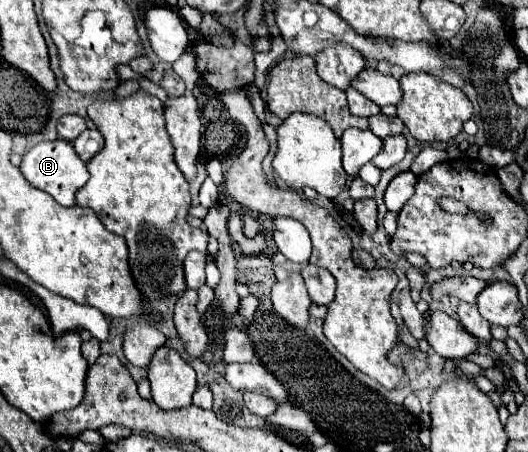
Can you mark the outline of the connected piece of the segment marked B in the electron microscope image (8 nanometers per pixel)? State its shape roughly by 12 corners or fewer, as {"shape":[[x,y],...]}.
{"shape":[[41,141],[23,155],[23,177],[73,207],[89,173],[73,143]]}

